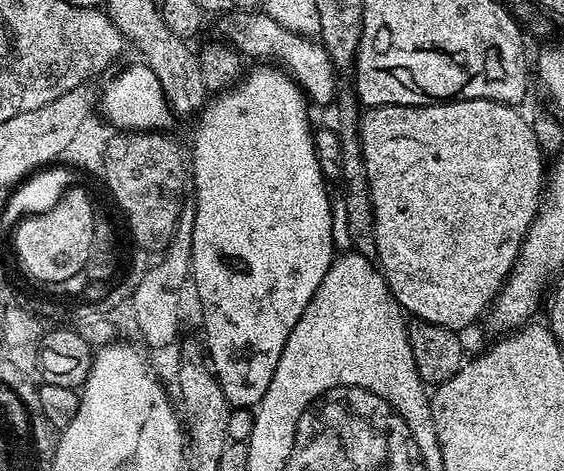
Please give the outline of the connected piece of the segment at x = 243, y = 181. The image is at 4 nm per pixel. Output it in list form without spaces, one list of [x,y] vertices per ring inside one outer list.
[[[255,66],[255,69],[248,71],[246,75],[240,79],[239,83],[228,88],[225,92],[220,92],[214,98],[208,99],[205,107],[198,113],[197,119],[194,121],[195,133],[191,136],[191,152],[189,148],[189,180],[195,184],[195,197],[193,203],[195,205],[195,218],[193,228],[193,246],[191,247],[191,274],[190,279],[195,280],[195,292],[199,295],[199,304],[203,307],[203,328],[207,331],[207,340],[205,339],[205,352],[209,357],[210,367],[213,369],[216,378],[219,380],[221,390],[225,394],[227,403],[232,409],[239,408],[254,409],[261,402],[261,398],[265,394],[265,390],[269,390],[269,382],[273,378],[273,370],[277,370],[277,362],[281,358],[281,350],[285,350],[285,342],[289,338],[289,334],[293,330],[293,326],[297,326],[297,318],[301,318],[301,314],[305,314],[305,306],[309,306],[309,302],[313,298],[313,294],[317,290],[317,286],[321,286],[321,278],[325,278],[325,274],[329,270],[331,261],[335,259],[337,251],[333,242],[333,218],[331,217],[332,193],[327,193],[328,181],[325,179],[319,159],[315,153],[315,132],[311,128],[311,120],[307,117],[307,108],[309,109],[309,101],[302,88],[299,87],[297,81],[293,77],[288,76],[282,68],[278,66]]]

